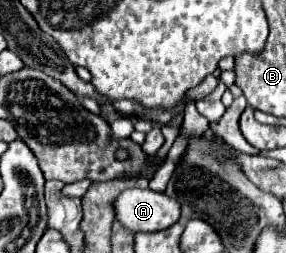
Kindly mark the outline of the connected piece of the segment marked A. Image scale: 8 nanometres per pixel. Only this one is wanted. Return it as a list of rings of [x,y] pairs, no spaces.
[[[150,188],[124,190],[114,202],[116,220],[132,232],[156,232],[172,226],[180,218],[180,204]]]

